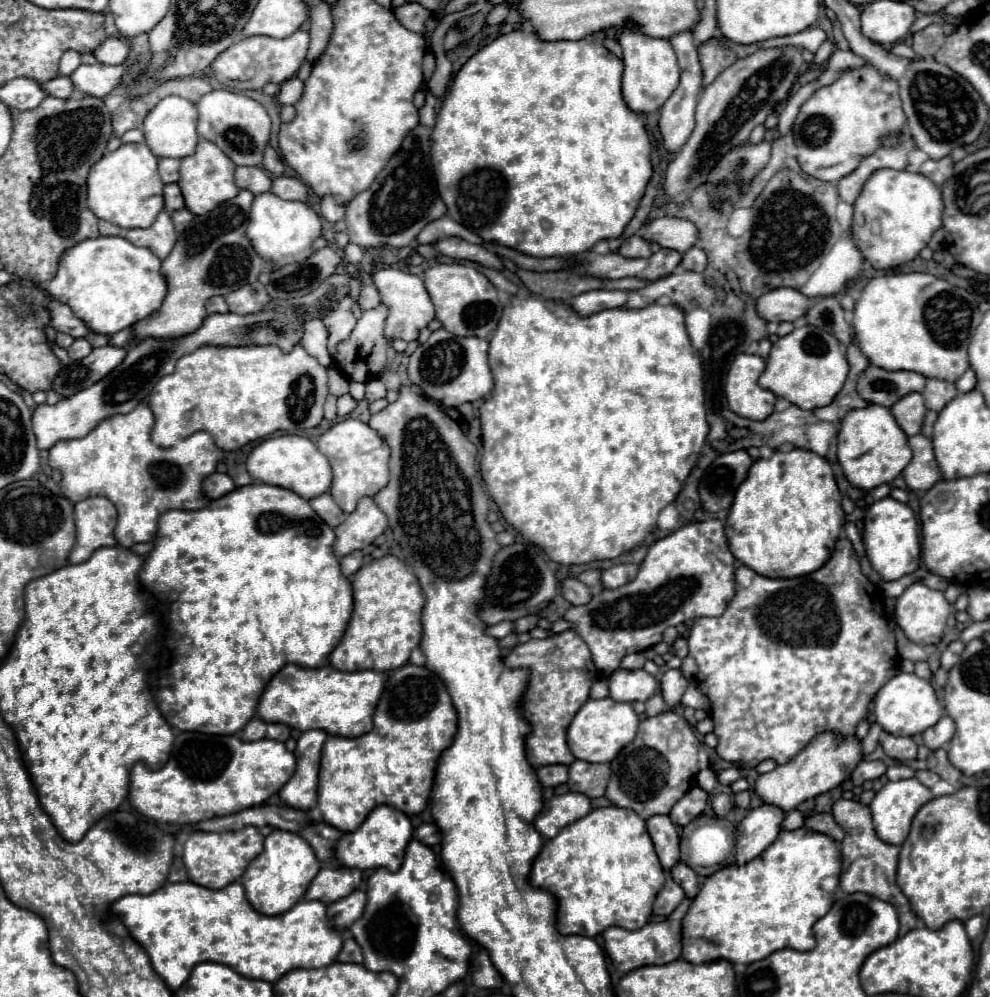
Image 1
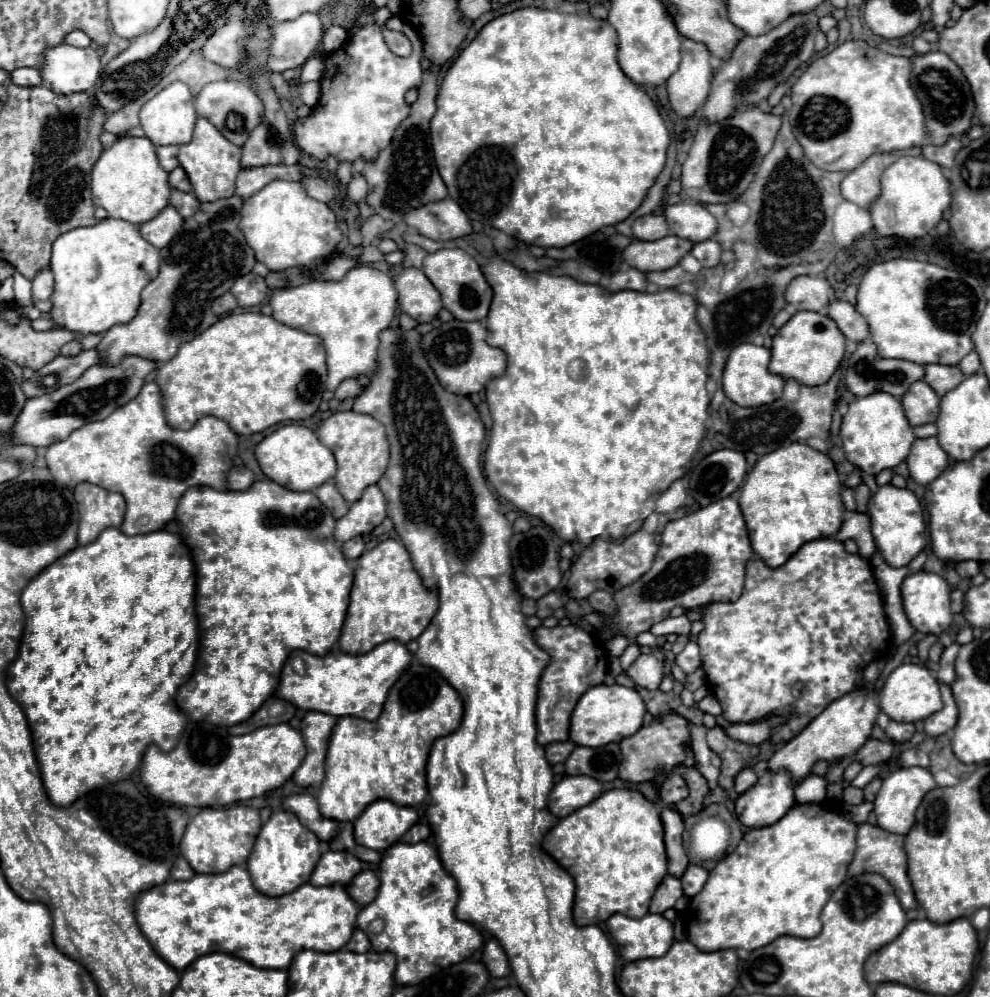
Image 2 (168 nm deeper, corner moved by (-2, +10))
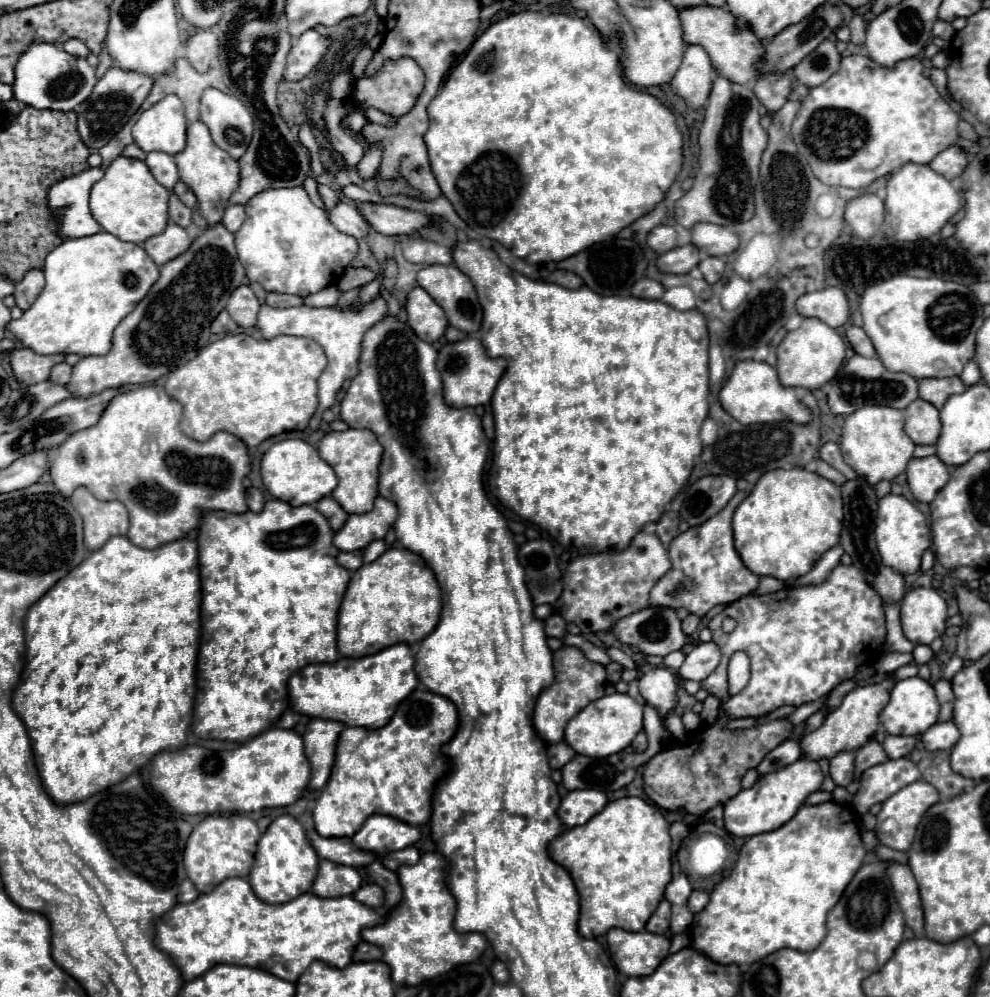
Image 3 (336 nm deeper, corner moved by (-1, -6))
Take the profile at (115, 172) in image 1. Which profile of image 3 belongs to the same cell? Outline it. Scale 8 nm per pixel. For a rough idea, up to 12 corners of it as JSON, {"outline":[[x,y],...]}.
{"outline":[[118,156],[90,190],[94,220],[142,244],[168,196],[142,160]]}

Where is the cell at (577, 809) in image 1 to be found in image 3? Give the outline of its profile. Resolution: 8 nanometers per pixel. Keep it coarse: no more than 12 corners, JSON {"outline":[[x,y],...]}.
{"outline":[[574,790],[558,816],[568,828],[586,824],[606,806],[604,792]]}

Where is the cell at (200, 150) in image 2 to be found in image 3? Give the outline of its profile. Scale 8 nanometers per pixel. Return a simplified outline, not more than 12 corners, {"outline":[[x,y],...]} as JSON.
{"outline":[[188,124],[176,158],[208,226],[220,224],[238,162]]}

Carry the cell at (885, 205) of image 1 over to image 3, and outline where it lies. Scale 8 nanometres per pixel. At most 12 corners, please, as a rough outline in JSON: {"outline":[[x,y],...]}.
{"outline":[[928,164],[888,180],[886,234],[924,240],[960,210]]}

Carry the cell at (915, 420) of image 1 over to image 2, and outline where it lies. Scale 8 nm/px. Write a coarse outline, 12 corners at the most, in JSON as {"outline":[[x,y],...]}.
{"outline":[[923,380],[901,404],[911,426],[935,422],[939,396]]}

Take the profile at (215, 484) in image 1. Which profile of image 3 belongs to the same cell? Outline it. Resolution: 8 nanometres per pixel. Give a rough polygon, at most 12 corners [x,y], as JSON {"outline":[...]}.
{"outline":[[256,488],[246,492],[246,502],[252,512],[264,508],[264,494]]}

